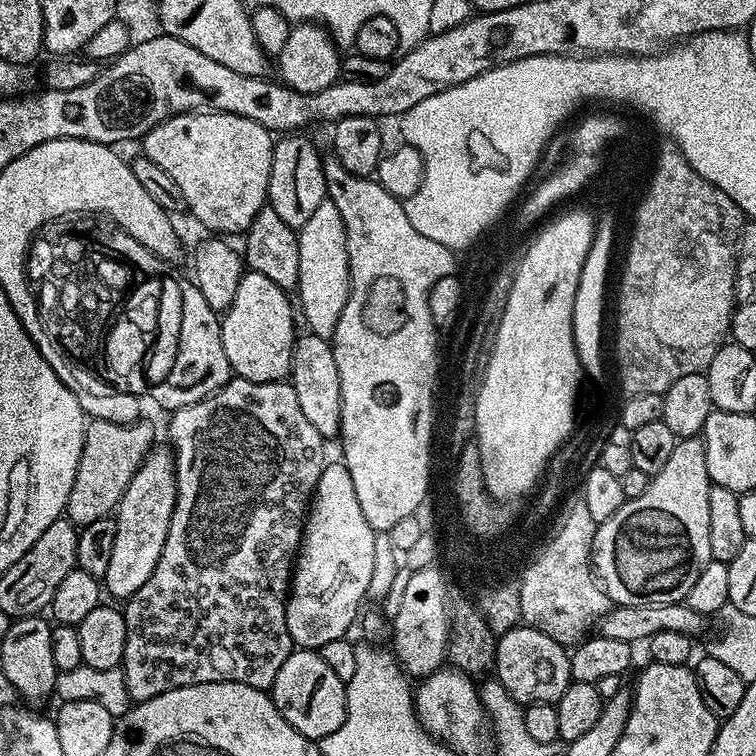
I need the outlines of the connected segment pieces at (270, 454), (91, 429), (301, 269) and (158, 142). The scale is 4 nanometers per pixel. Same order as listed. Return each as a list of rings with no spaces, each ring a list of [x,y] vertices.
[[[233,378],[205,400],[182,406],[167,424],[168,436],[172,439],[170,447],[176,458],[176,505],[170,518],[170,530],[166,534],[166,546],[162,546],[154,574],[146,578],[142,590],[128,597],[122,608],[126,626],[122,667],[129,701],[149,700],[166,690],[210,682],[242,682],[246,686],[271,689],[274,678],[278,678],[278,670],[282,670],[282,662],[286,662],[288,655],[294,651],[292,639],[286,630],[286,606],[309,504],[312,503],[313,493],[326,465],[326,437],[318,434],[318,430],[314,430],[314,425],[306,419],[306,414],[302,414],[294,386],[284,380],[250,382]]]
[[[105,420],[87,421],[82,442],[82,458],[78,458],[78,474],[74,474],[74,486],[70,490],[67,519],[77,526],[98,522],[104,517],[111,517],[116,511],[130,478],[142,466],[146,454],[154,447],[152,428],[148,422],[119,424]]]
[[[327,203],[318,206],[310,219],[298,229],[298,282],[296,288],[300,292],[300,304],[298,300],[298,312],[308,323],[307,331],[313,336],[330,338],[336,333],[338,318],[342,318],[342,310],[346,306],[348,296],[352,292],[352,280],[347,271],[328,272],[328,252],[340,252],[342,240],[339,235],[328,236],[328,212]]]
[[[184,112],[162,121],[142,137],[142,155],[170,174],[178,190],[182,190],[185,209],[192,211],[193,218],[202,227],[209,228],[212,231],[209,233],[232,238],[235,232],[247,233],[258,210],[267,205],[273,143],[273,133],[258,126],[258,122],[250,122],[250,118],[225,112]]]

